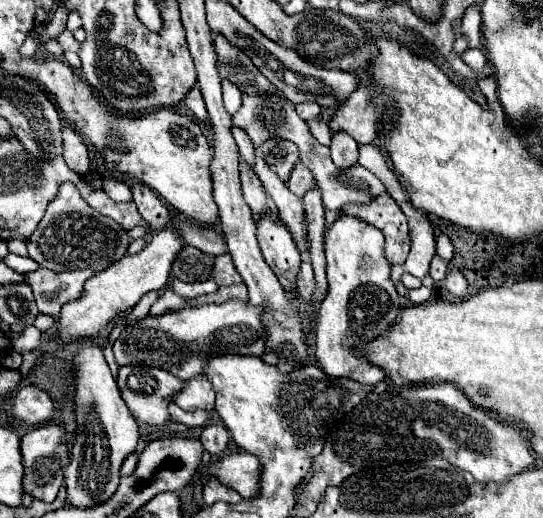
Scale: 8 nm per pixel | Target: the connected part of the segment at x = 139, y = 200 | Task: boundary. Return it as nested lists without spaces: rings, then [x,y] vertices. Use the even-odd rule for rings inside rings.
[[[135,182],[135,184],[131,184],[131,194],[133,194],[133,202],[137,204],[141,216],[143,216],[145,220],[149,220],[153,232],[163,230],[163,228],[169,224],[171,212],[169,212],[169,208],[157,198],[157,194],[155,194],[151,188],[147,188],[145,184]]]

